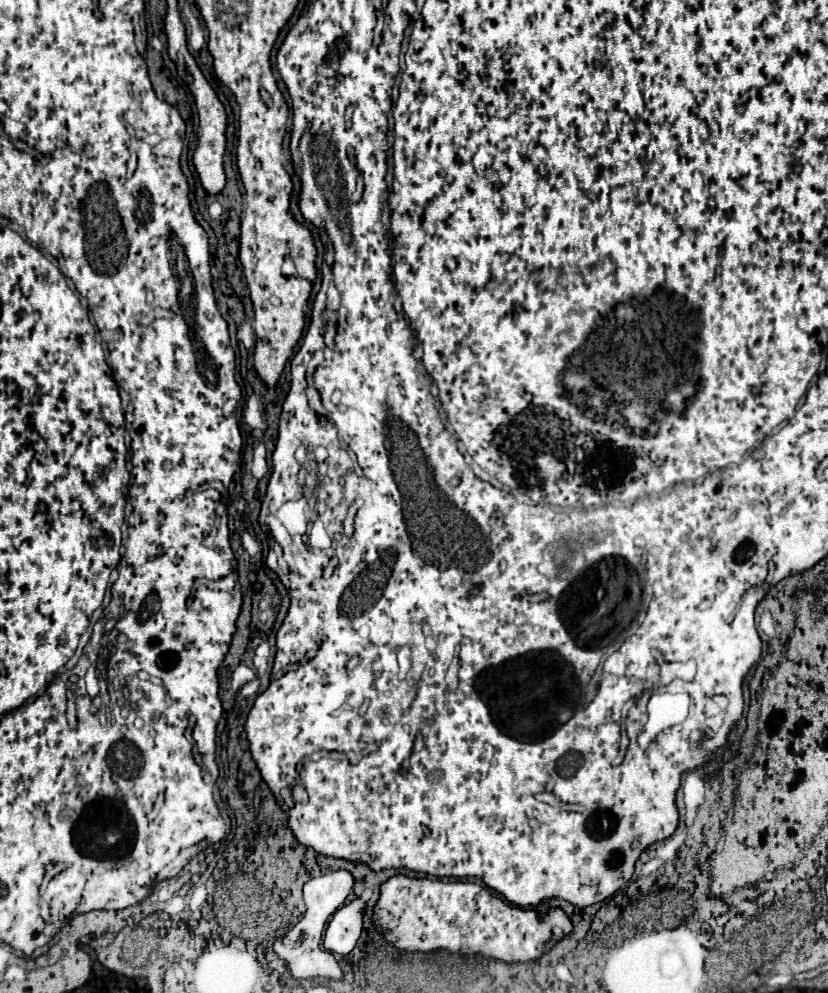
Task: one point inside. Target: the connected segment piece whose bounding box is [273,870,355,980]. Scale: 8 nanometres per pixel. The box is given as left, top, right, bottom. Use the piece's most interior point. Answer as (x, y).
(300, 947)

